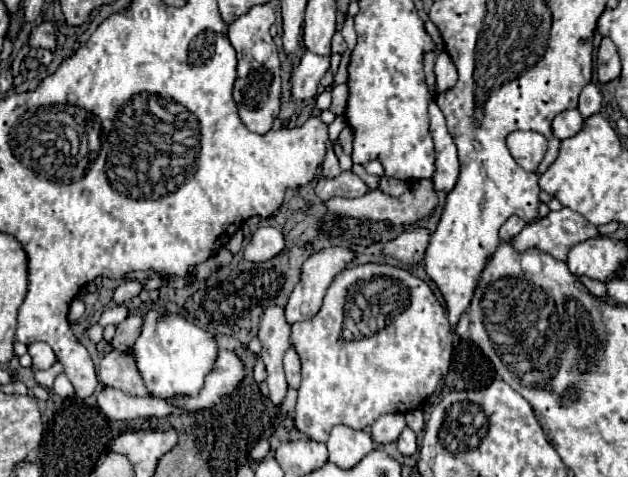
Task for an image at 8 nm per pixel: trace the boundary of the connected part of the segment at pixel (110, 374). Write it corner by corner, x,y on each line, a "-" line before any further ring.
112,350
100,360
100,382
122,390
128,396
148,396
148,390
136,368
132,352

